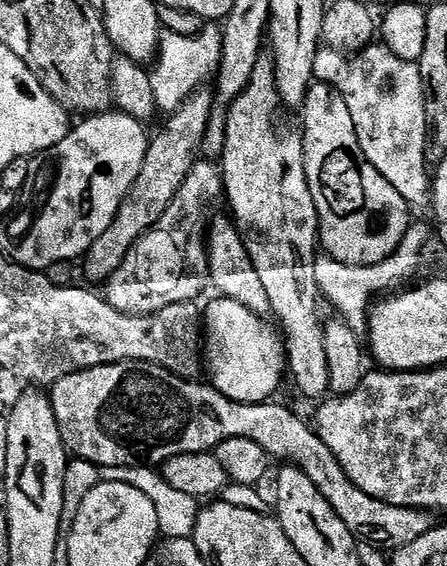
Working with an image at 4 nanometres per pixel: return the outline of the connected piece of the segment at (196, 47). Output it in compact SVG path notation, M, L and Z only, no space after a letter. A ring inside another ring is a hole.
M208 20L205 21L203 30L196 36L188 37L188 36L182 36L180 34L172 33L171 31L163 29L160 34L160 44L157 49L157 57L155 59L153 68L150 74L150 80L153 88L153 92L155 94L155 102L157 109L165 114L171 114L173 111L177 109L189 97L191 93L193 93L196 89L199 89L205 82L203 82L208 76L209 78L219 69L220 65L220 60L221 60L221 52L224 49L224 34L223 34L223 29L221 28L221 25L214 20Z

